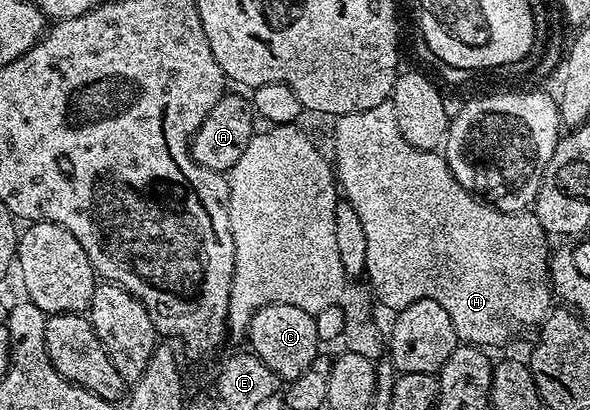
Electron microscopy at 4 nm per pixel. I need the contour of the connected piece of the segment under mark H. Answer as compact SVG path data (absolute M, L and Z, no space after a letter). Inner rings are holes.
M390 101L381 105L373 105L373 109L345 113L338 116L334 123L335 159L333 155L333 170L337 176L338 186L341 188L342 198L349 205L353 205L353 213L357 213L361 226L365 228L365 245L367 246L365 275L366 278L371 278L369 287L378 302L380 299L391 310L391 313L398 313L417 301L426 299L437 301L437 305L441 305L441 309L445 309L445 313L449 313L449 321L453 321L453 329L460 341L480 349L499 347L502 343L509 342L522 327L533 326L532 328L534 328L536 325L542 324L543 318L553 307L553 292L549 282L549 246L547 247L549 236L534 213L498 211L490 203L464 189L453 177L446 158L439 151L422 151L409 145L409 141L405 141L405 137L401 137L401 129L397 129L397 112L393 109Z

